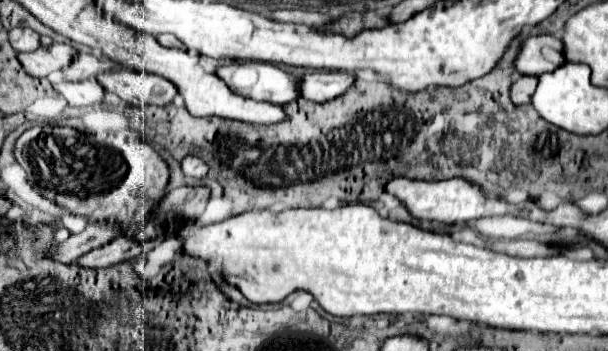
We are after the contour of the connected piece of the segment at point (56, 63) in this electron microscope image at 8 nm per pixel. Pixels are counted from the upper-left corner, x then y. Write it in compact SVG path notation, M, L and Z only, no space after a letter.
M51 44L51 46L39 46L33 52L17 54L23 70L33 78L45 78L55 70L63 70L77 50L69 44Z

